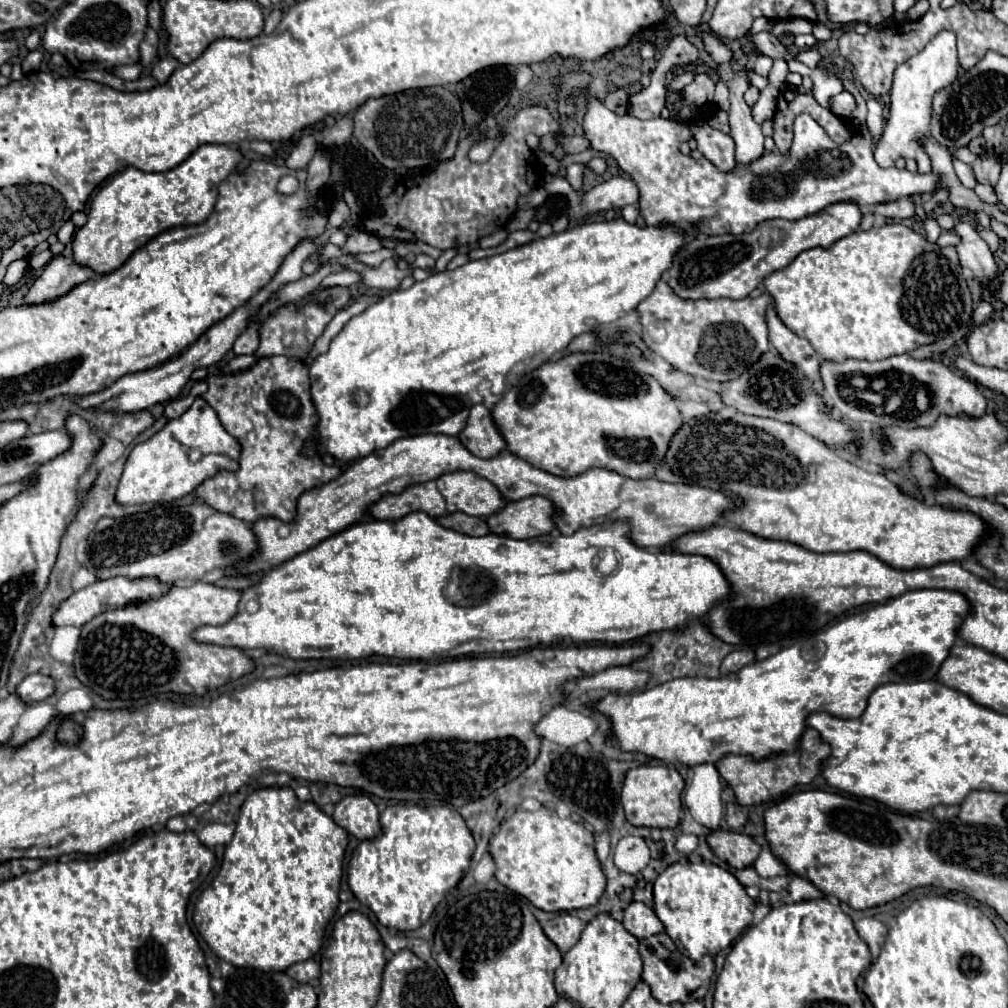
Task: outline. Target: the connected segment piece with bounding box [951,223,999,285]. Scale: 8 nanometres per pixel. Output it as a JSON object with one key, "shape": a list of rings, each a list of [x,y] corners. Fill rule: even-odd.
{"shape":[[[955,223],[951,233],[955,233],[961,239],[955,245],[961,267],[971,269],[973,275],[977,279],[981,279],[981,283],[985,283],[985,285],[991,283],[999,275],[999,267],[993,259],[989,245],[977,235],[977,231],[969,223]]]}

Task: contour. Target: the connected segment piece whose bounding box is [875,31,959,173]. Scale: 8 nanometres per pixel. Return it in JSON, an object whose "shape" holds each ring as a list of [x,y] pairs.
{"shape":[[[951,31],[939,33],[931,39],[925,49],[913,55],[895,71],[895,81],[891,89],[891,103],[889,103],[889,117],[885,129],[875,145],[875,161],[879,167],[887,169],[893,167],[899,157],[915,159],[919,165],[919,173],[931,171],[931,159],[923,147],[923,143],[931,137],[931,99],[943,87],[949,87],[959,73],[957,63],[957,49],[955,49],[955,35]]]}

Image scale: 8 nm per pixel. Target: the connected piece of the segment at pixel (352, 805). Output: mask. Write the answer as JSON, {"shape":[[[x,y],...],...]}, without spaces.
{"shape":[[[349,795],[337,803],[333,821],[357,839],[373,839],[379,825],[379,811],[367,795]]]}

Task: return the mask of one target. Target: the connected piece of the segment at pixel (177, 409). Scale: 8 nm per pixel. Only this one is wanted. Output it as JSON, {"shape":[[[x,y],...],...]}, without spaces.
{"shape":[[[177,399],[177,401],[171,401],[165,405],[165,417],[167,419],[175,419],[175,417],[181,417],[189,407],[191,407],[193,401],[187,401],[187,399]]]}

